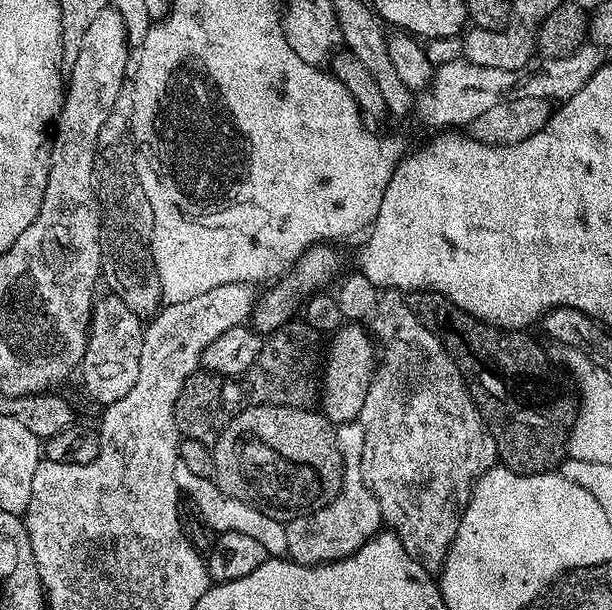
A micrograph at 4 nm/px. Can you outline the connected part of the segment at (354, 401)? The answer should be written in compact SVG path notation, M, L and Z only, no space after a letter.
M350 322L332 332L330 339L333 340L330 343L328 340L327 350L323 355L323 382L319 387L319 407L325 418L334 425L352 423L361 414L363 401L367 398L367 389L379 362L375 354L375 343L364 326Z

